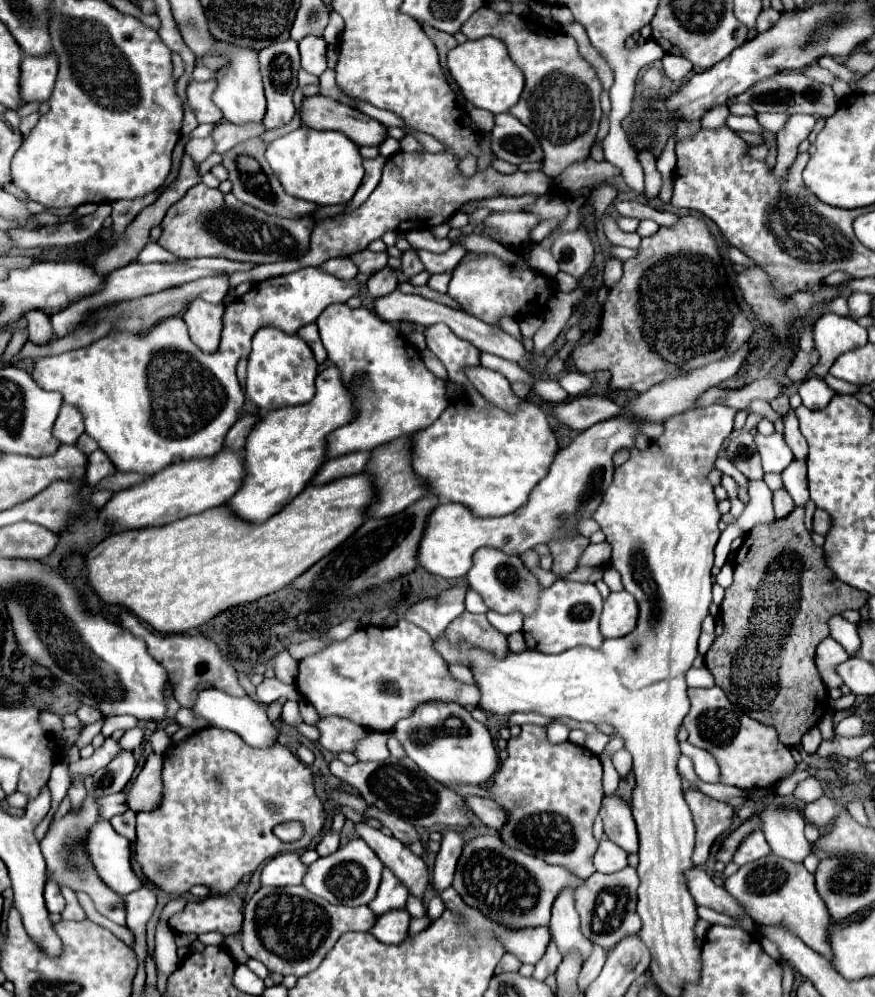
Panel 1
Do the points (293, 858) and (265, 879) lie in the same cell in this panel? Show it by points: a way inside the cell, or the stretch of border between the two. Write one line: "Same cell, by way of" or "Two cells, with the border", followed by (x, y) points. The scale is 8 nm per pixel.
Same cell, by way of (279, 866)

